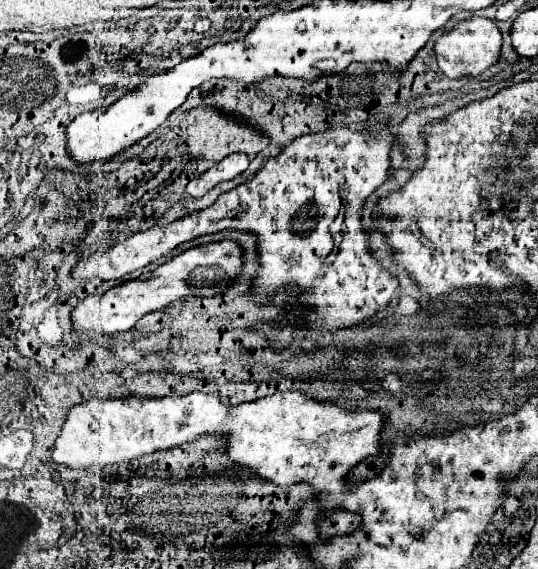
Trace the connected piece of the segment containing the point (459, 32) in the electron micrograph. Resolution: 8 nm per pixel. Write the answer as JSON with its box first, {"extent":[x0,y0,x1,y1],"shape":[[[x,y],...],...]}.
{"extent":[434,17,502,77],"shape":[[[472,17],[466,21],[456,23],[450,31],[444,31],[442,37],[434,43],[434,57],[438,61],[440,71],[450,77],[462,77],[462,75],[478,75],[484,69],[488,69],[492,63],[496,63],[502,47],[502,37],[492,19],[484,17]]]}

